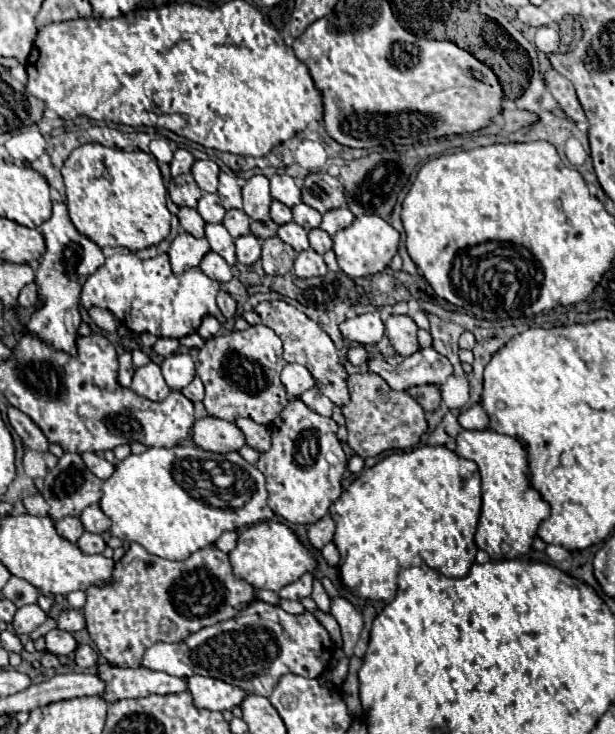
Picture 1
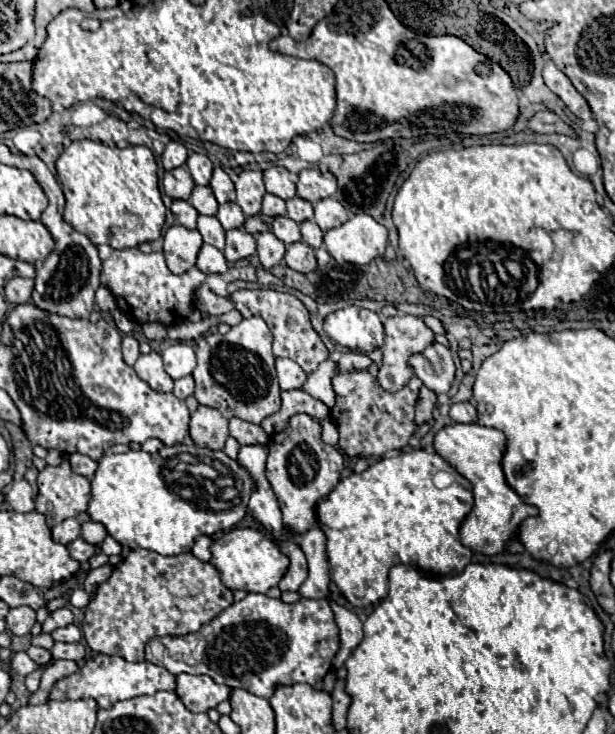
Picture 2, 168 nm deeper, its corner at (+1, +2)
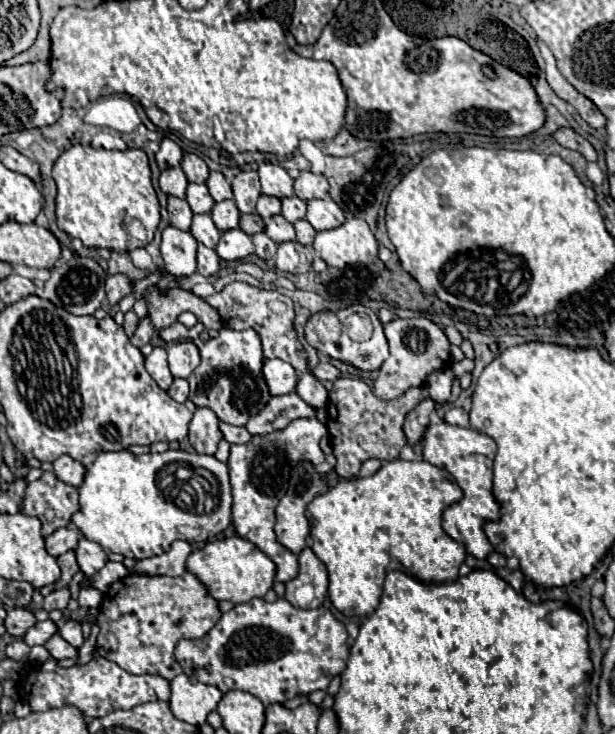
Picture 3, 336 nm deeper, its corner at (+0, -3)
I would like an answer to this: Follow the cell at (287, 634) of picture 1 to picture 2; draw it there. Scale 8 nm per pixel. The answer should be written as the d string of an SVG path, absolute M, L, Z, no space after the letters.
M249 593L243 601L233 603L221 611L211 623L203 625L197 633L183 637L155 637L145 645L147 661L165 667L169 673L191 673L209 675L215 683L229 685L231 689L245 689L257 697L269 699L277 685L309 683L315 685L327 675L333 665L333 657L339 649L339 631L333 621L333 611L327 599L301 599L299 603L283 603L281 599L271 599L261 593Z

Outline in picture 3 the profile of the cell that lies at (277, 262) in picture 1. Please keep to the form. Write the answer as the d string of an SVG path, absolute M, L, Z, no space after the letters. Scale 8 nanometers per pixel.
M264 232L254 234L254 236L252 236L252 242L254 242L254 252L256 252L258 258L266 260L266 258L270 258L270 256L276 254L276 246L278 246L278 244L272 242Z

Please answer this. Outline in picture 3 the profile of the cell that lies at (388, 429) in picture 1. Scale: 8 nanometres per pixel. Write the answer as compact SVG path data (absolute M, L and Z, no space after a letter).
M338 378L330 390L328 400L328 432L332 440L332 450L336 456L336 474L340 478L358 478L360 466L364 460L380 458L380 460L396 460L400 448L406 444L406 436L402 430L402 422L406 414L420 402L428 398L426 388L410 388L396 400L384 402L378 400L370 386L356 378Z

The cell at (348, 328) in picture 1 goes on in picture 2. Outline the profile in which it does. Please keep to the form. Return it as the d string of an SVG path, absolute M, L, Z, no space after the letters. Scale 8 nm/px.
M347 307L325 319L325 333L333 343L357 351L373 351L383 345L383 323L375 311Z

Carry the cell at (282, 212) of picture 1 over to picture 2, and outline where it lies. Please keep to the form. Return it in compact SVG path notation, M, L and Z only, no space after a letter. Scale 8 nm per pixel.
M267 193L263 197L263 207L261 207L261 213L263 215L269 215L269 217L279 217L279 215L285 215L287 213L287 207L285 207L285 201Z

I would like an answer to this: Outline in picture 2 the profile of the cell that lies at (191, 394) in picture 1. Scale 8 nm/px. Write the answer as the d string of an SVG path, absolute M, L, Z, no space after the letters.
M191 375L187 377L181 377L175 381L175 389L173 389L173 395L179 397L179 399L187 399L189 395L193 395L195 391L195 379Z

